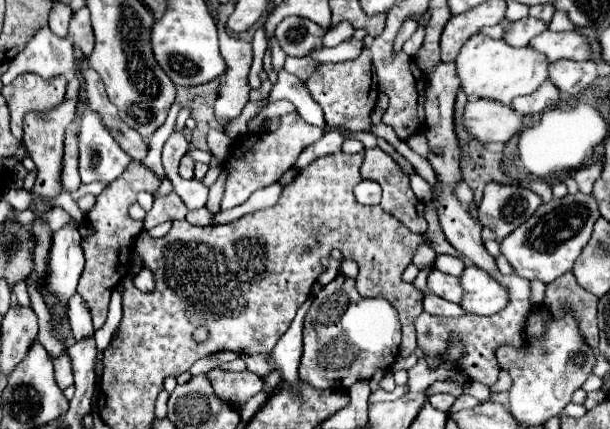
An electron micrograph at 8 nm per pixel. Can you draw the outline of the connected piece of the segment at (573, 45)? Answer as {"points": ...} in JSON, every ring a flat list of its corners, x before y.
{"points":[[545,29,543,33,539,33,529,41,529,47,547,55,549,61,559,61,559,59,581,61,591,57,591,45,587,37,579,35,577,31,555,33,551,29]]}

